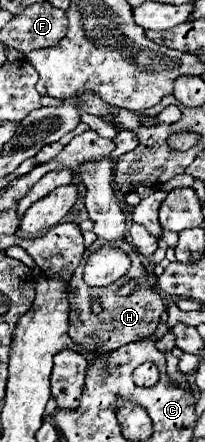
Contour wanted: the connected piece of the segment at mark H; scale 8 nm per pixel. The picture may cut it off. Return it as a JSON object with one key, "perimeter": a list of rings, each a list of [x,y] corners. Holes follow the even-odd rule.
{"perimeter":[[[122,237],[118,241],[114,241],[114,247],[124,249],[130,259],[132,259],[132,267],[128,271],[126,277],[118,279],[116,283],[108,285],[108,287],[90,287],[84,283],[84,265],[86,265],[86,257],[88,253],[84,253],[84,259],[80,261],[80,265],[74,271],[74,279],[72,279],[72,313],[70,313],[70,337],[76,345],[80,345],[80,353],[84,355],[84,359],[88,361],[88,367],[98,359],[110,355],[114,349],[128,345],[132,341],[138,341],[142,337],[150,337],[158,323],[160,323],[160,315],[164,313],[164,303],[160,299],[160,293],[156,289],[148,289],[146,287],[146,271],[144,271],[144,263],[140,259],[140,255],[136,253],[136,249]],[[128,281],[136,283],[136,291],[128,297],[120,297],[116,291],[126,285]],[[100,299],[100,301],[108,301],[108,309],[102,309],[100,315],[92,313],[92,301]]]}

